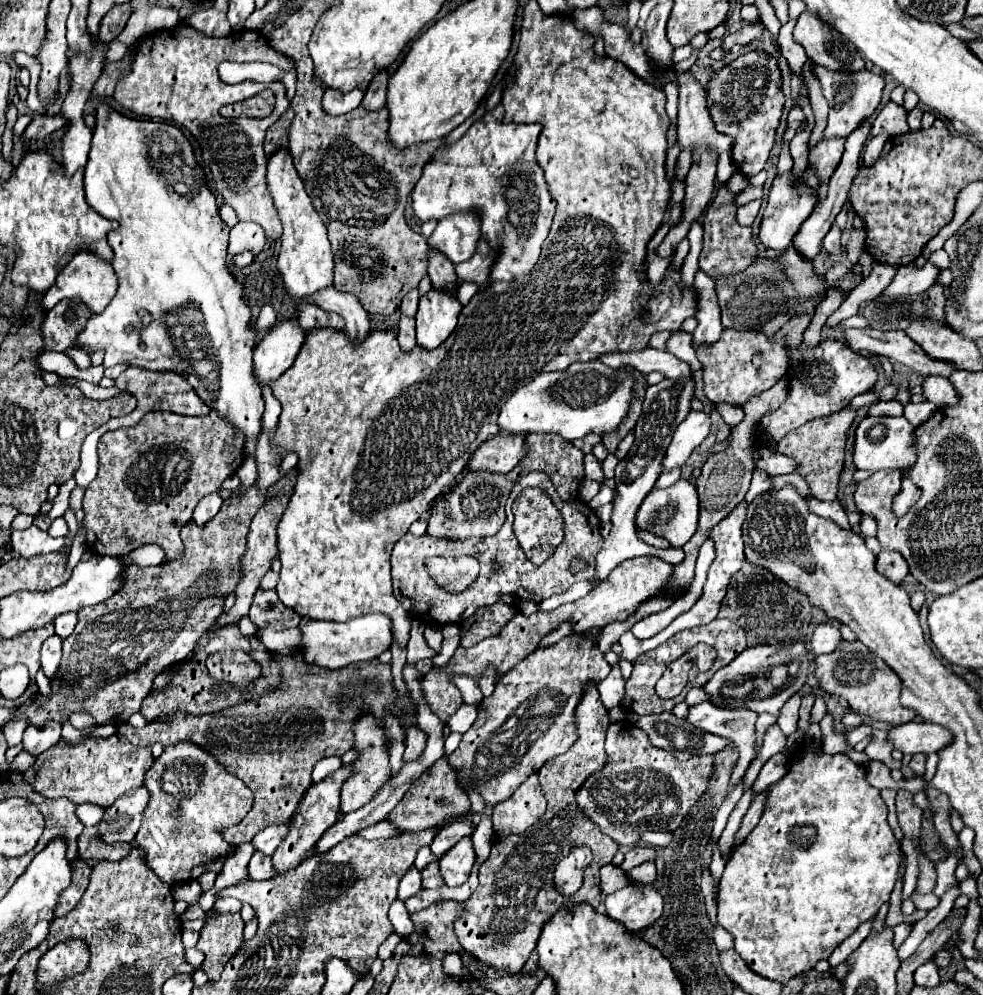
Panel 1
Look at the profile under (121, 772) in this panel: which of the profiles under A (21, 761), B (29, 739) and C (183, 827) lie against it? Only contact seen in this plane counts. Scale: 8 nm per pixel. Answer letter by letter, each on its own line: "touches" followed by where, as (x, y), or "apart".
A: touches (30, 766)
B: touches (49, 747)
C: touches (147, 771)

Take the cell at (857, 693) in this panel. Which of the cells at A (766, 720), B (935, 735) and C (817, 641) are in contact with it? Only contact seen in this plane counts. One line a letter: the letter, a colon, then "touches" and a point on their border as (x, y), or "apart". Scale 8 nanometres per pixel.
A: apart
B: touches (904, 723)
C: touches (829, 651)

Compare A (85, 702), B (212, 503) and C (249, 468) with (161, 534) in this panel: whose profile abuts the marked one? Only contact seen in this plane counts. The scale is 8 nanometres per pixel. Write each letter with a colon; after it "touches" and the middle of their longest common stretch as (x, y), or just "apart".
A: touches (182, 543)
B: touches (200, 500)
C: touches (239, 465)

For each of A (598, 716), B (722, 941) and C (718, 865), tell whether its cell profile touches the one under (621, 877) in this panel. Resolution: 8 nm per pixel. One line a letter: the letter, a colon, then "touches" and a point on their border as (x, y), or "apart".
A: touches (599, 877)
B: apart
C: apart

